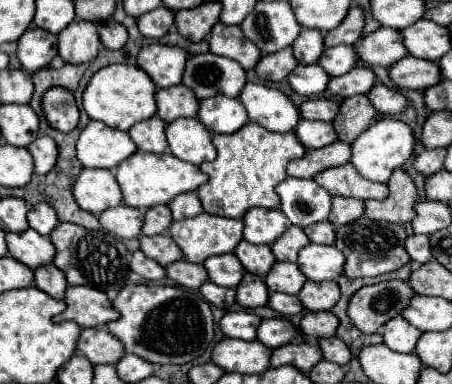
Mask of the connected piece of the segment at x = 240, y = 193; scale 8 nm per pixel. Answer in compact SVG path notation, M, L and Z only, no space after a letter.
M248 122L234 134L212 136L212 142L218 156L214 162L200 164L200 170L208 174L208 182L196 190L204 212L226 218L242 218L244 212L252 206L278 208L280 198L276 196L274 188L286 178L286 164L304 156L304 148L296 134L268 132L260 124Z

